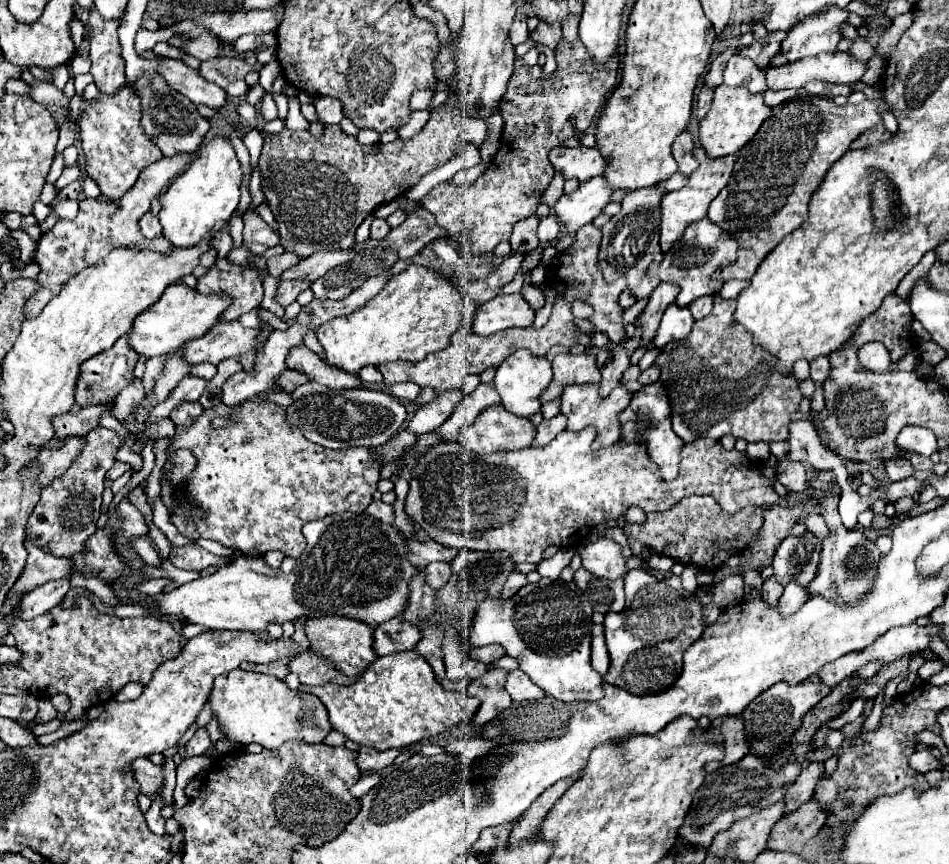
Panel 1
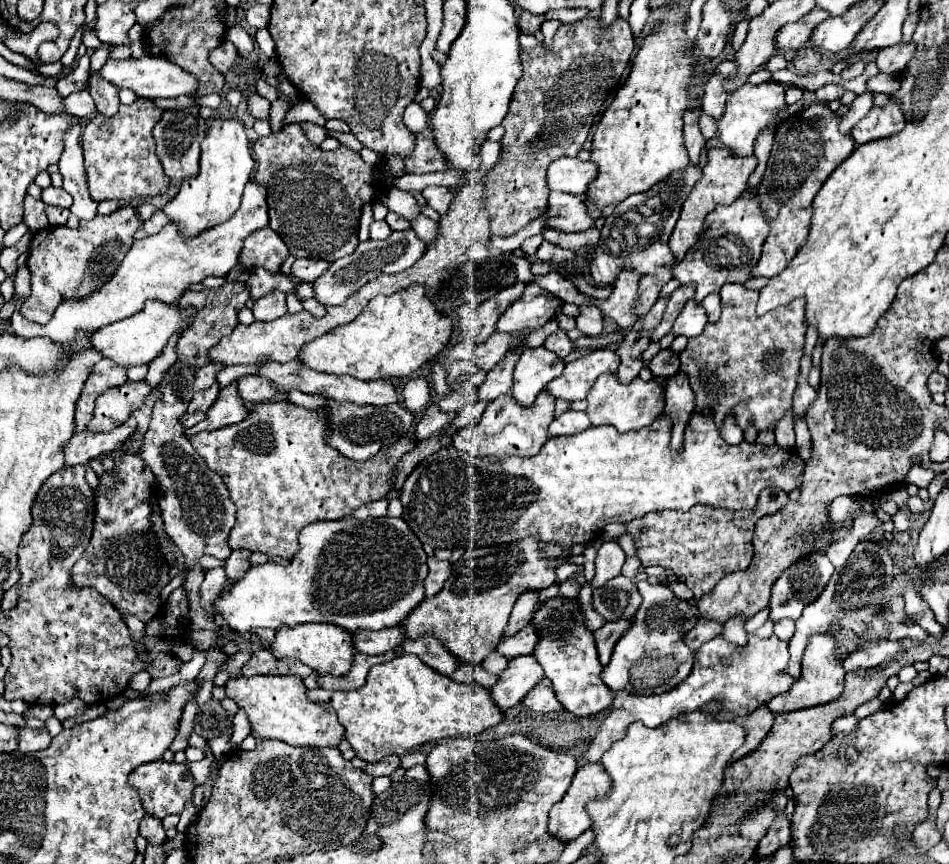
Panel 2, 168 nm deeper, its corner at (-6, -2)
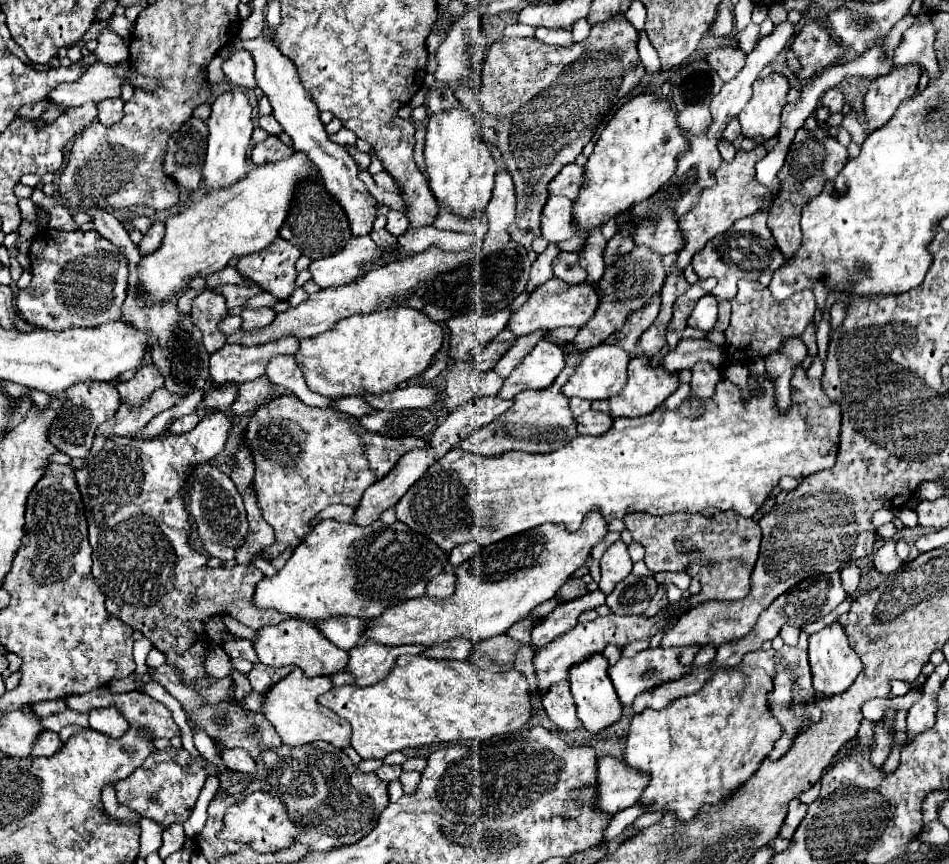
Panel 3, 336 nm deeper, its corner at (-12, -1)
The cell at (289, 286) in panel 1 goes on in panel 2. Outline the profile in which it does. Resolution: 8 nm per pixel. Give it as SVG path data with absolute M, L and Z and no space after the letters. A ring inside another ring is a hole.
M283 292L267 294L265 298L259 298L259 300L253 304L251 310L253 310L253 316L255 316L257 322L277 320L277 318L281 318L281 316L287 312L285 294L283 294Z

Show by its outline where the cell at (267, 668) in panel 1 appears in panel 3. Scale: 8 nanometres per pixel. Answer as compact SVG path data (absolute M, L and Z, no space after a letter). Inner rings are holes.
M255 663L253 669L249 671L249 681L251 681L251 687L263 695L271 685L275 685L277 681L281 681L285 675L289 675L295 667L269 667L269 665L263 665L263 663Z

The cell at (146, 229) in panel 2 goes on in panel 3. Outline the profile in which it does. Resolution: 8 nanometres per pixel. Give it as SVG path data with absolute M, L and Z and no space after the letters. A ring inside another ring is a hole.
M153 221L149 231L143 235L141 243L139 243L139 251L141 253L153 253L159 245L161 245L161 239L163 239L163 233L165 233L165 223L163 221Z

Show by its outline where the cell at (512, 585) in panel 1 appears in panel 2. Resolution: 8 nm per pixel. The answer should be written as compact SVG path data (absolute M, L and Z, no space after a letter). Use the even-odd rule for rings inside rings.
M533 590L521 594L521 598L517 600L513 612L511 612L511 618L509 618L509 624L503 632L503 638L507 636L513 636L517 634L523 626L527 626L533 618L533 612L535 612L535 606L537 606L537 594L533 594Z

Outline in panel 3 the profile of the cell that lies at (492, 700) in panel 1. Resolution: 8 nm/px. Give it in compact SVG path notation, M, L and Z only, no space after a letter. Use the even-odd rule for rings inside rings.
M661 609L655 617L643 617L643 615L629 615L629 617L619 617L619 615L609 615L609 617L597 617L591 623L579 623L577 627L573 627L569 633L557 637L555 641L551 641L547 647L537 649L535 651L535 677L537 677L537 697L541 697L543 693L547 693L547 689L557 683L567 679L569 667L583 661L585 657L593 655L593 653L601 653L605 649L605 645L615 643L615 645L627 645L635 639L643 639L643 637L651 637L657 631L661 631L665 627L665 623L669 621L669 617L679 615L681 611L665 611Z

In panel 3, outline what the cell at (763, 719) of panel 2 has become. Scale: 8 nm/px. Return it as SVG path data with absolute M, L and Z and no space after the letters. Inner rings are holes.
M801 633L801 641L795 645L795 647L781 647L777 657L775 657L775 669L777 669L777 675L773 679L773 691L767 695L767 703L769 703L769 713L771 717L775 717L783 729L783 737L779 741L775 741L769 757L771 759L779 759L781 755L787 753L789 745L791 745L791 739L797 735L799 727L803 725L803 721L811 721L811 719L817 719L821 713L813 707L813 705L807 705L811 703L809 699L813 699L815 691L813 691L813 685L811 685L811 671L809 671L809 661L807 661L807 633Z

